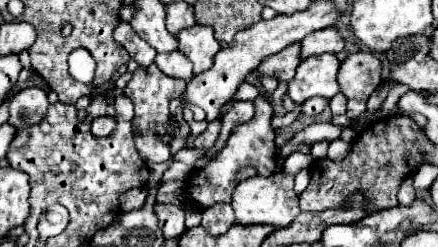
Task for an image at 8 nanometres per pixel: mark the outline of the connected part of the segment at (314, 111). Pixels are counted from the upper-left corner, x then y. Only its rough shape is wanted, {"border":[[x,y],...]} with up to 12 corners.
{"border":[[323,97],[305,101],[305,115],[319,115],[327,105]]}

